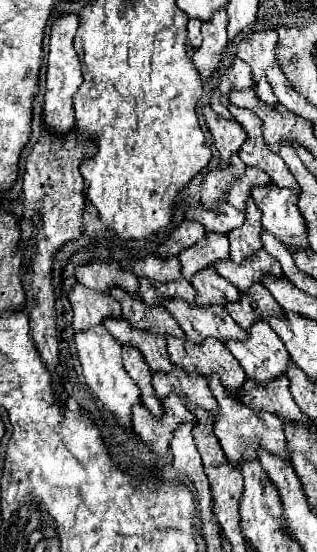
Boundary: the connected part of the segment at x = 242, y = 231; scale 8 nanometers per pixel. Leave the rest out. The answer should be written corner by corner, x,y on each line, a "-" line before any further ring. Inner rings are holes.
252,197
246,199
246,213
244,215
246,215
244,225
238,231
230,231
230,235
228,235
230,259
234,259
236,263
242,263
246,257
252,257
258,249
262,249
260,211
258,211

